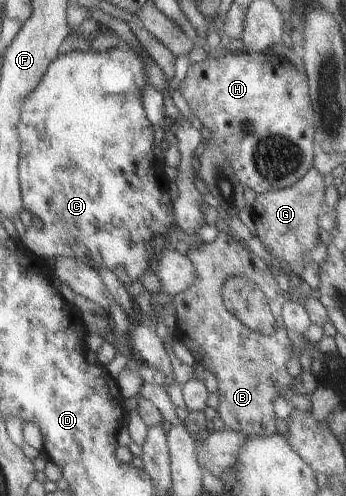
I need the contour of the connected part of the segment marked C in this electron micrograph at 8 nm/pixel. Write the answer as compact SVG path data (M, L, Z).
M120 42L115 47L103 52L72 50L58 54L47 65L35 88L28 92L27 96L24 96L20 104L19 120L16 126L16 135L19 141L17 168L22 207L31 216L41 220L41 228L45 234L43 238L37 238L37 244L33 240L23 240L18 243L39 258L71 257L91 268L106 268L125 287L136 280L141 282L145 271L151 268L148 262L152 253L149 250L151 249L155 253L157 245L168 240L167 230L177 228L172 221L172 202L165 188L167 181L162 169L163 162L152 152L153 127L145 116L140 99L140 91L142 86L146 84L143 68L145 68L145 63L139 57L139 53L133 47L126 45L125 42Z

